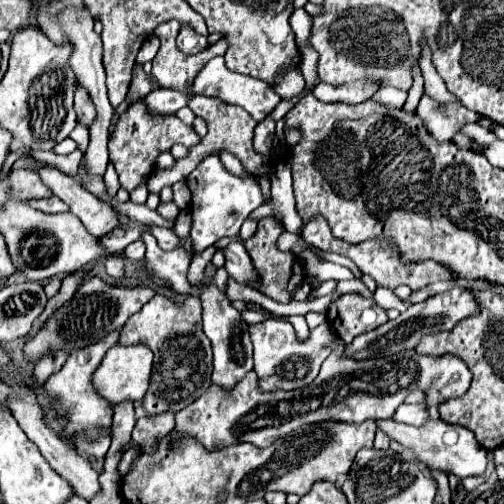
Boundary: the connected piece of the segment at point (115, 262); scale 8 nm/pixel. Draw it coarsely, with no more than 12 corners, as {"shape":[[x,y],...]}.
{"shape":[[112,257],[104,263],[112,279],[122,279],[124,261]]}

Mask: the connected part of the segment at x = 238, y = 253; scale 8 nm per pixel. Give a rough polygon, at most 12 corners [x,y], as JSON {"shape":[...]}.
{"shape":[[242,241],[224,249],[226,269],[238,283],[256,277]]}

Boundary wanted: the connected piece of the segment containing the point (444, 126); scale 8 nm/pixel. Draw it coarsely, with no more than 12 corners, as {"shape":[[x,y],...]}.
{"shape":[[422,95],[418,115],[436,141],[450,141],[464,125],[492,121],[458,103]]}

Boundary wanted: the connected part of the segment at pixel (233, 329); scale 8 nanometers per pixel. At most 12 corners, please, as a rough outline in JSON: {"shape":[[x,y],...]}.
{"shape":[[214,247],[192,255],[188,281],[200,289],[212,341],[212,383],[234,387],[252,371],[248,323],[222,289],[204,283]]}

